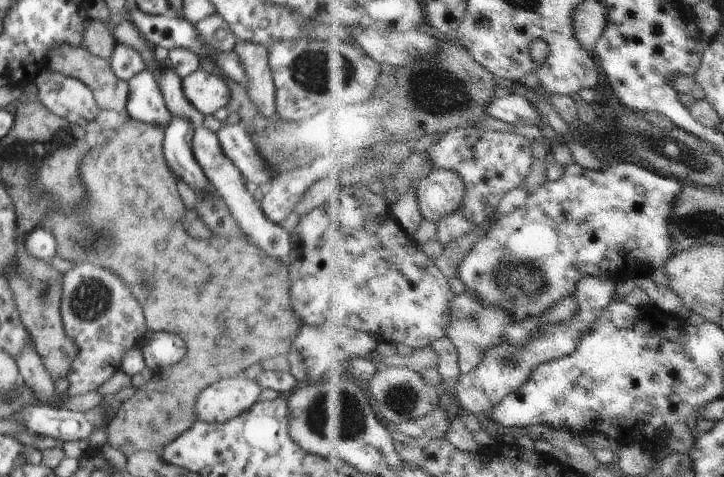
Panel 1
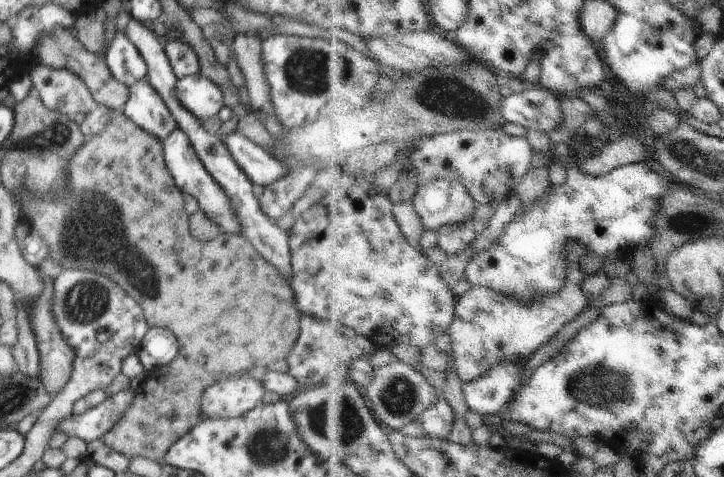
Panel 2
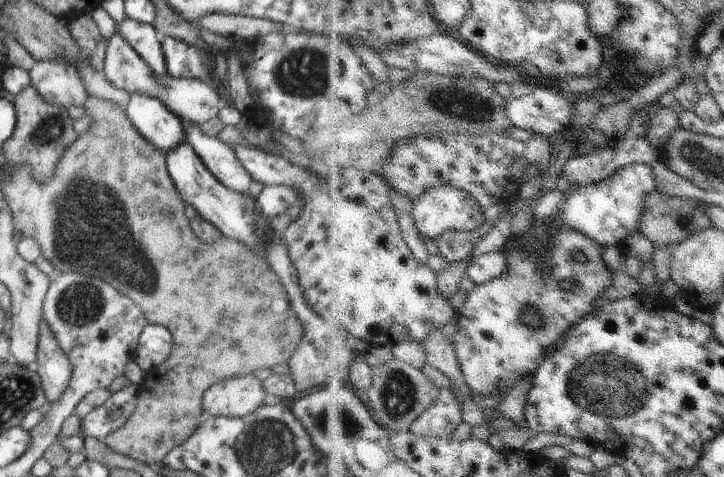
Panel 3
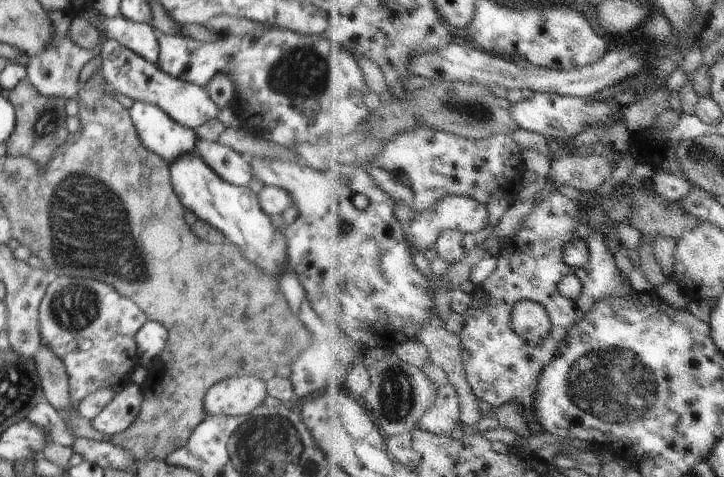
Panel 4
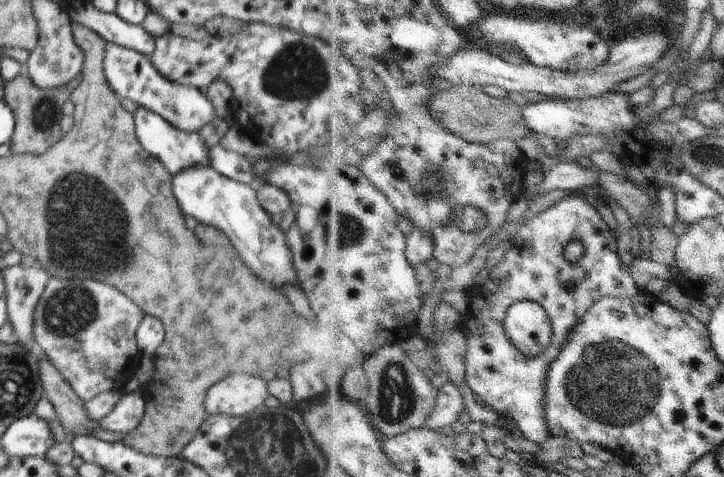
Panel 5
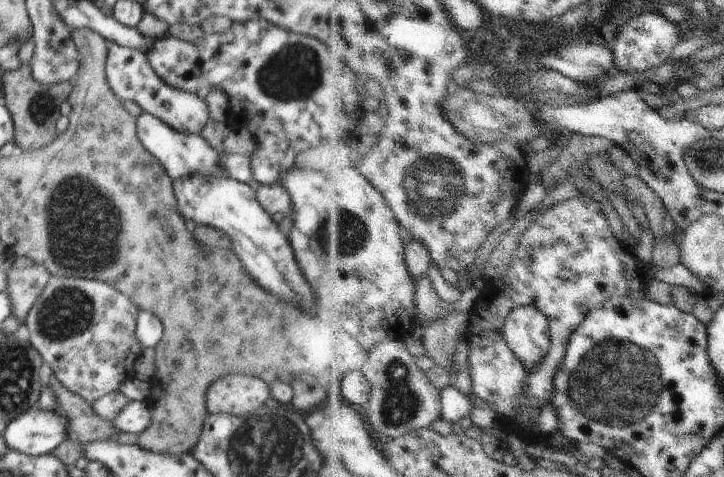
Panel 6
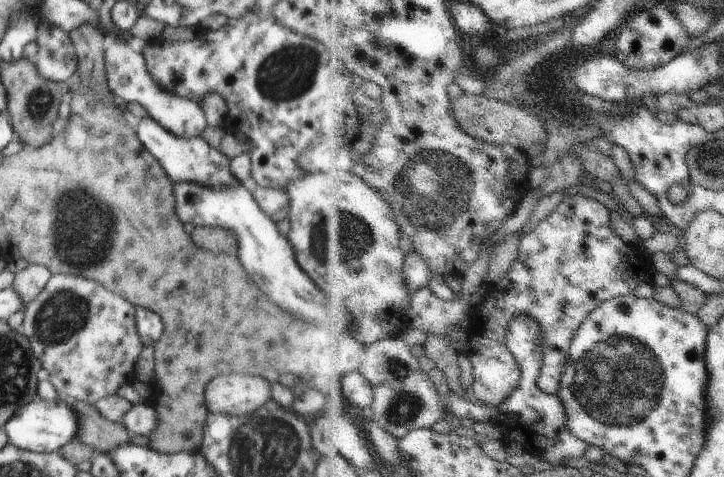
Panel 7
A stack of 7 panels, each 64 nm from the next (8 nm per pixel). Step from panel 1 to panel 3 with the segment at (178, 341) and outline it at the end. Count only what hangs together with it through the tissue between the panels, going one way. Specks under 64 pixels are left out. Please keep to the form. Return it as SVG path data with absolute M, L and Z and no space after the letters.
M148 322L140 334L135 361L149 373L153 367L168 360L170 352L172 352L172 334L164 326L154 326Z

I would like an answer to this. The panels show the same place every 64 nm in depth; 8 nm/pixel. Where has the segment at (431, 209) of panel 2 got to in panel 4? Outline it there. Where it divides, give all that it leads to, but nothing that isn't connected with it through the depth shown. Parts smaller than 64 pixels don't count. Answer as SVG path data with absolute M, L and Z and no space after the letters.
M450 194L442 202L438 203L436 208L426 210L422 214L415 216L412 227L409 231L410 248L412 254L417 252L426 252L428 248L436 248L438 239L442 232L448 229L462 230L464 233L474 233L484 230L490 224L489 208L476 198L471 196L456 196Z

